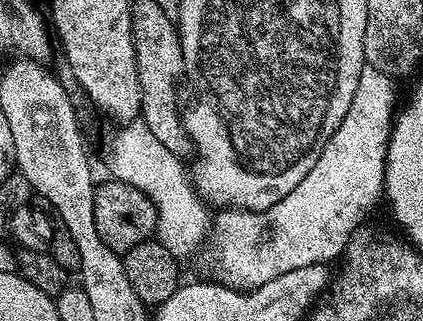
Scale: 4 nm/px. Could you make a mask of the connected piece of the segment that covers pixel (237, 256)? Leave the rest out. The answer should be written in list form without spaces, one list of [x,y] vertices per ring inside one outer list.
[[[364,64],[353,103],[349,103],[349,111],[345,111],[345,119],[341,119],[337,131],[333,131],[333,135],[324,143],[321,155],[317,163],[313,163],[309,175],[305,175],[305,179],[301,179],[301,183],[297,183],[297,187],[293,187],[293,191],[289,191],[289,195],[285,195],[285,199],[281,199],[273,207],[261,211],[223,207],[214,214],[210,222],[209,245],[211,243],[215,261],[219,264],[215,269],[216,274],[214,273],[216,278],[230,279],[234,288],[250,291],[269,283],[271,279],[277,279],[277,275],[285,275],[285,271],[331,263],[338,253],[340,256],[346,250],[352,233],[364,224],[363,216],[370,211],[371,204],[378,197],[380,200],[385,191],[385,138],[396,108],[395,85],[392,78],[386,77],[371,65]]]

